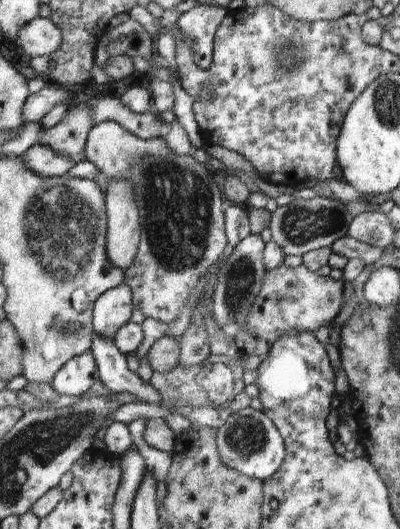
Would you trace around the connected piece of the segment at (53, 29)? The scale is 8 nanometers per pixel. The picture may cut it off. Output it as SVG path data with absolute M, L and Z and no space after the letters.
M36 18L20 31L17 45L21 46L25 55L31 57L50 55L62 42L61 30L50 18Z

